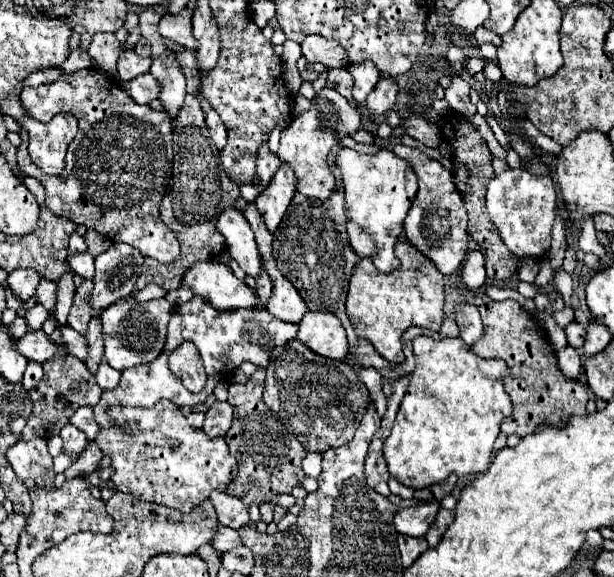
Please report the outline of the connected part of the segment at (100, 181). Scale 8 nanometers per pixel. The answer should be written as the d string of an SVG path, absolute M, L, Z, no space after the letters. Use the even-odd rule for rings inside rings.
M96 68L78 70L64 80L42 84L36 88L26 86L20 94L22 104L30 116L41 122L49 122L58 112L72 112L78 118L78 134L68 146L66 166L60 174L62 180L54 180L54 176L42 174L36 164L28 156L29 139L26 130L22 130L22 143L18 148L18 164L26 172L26 176L38 178L46 188L46 208L56 216L64 216L74 224L84 224L110 238L112 242L126 242L136 246L142 256L150 256L162 264L176 260L180 246L176 236L168 230L168 226L160 220L160 202L164 198L166 186L172 176L172 118L166 112L152 110L150 106L136 104L130 94L120 86L118 80L104 76Z

